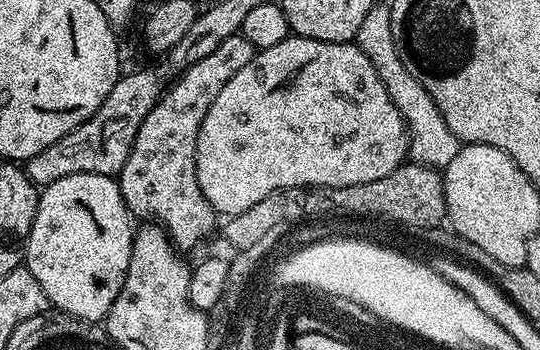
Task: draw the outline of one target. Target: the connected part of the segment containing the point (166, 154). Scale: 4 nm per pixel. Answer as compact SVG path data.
M240 33L221 41L213 53L182 72L176 78L179 80L164 90L149 117L141 121L129 157L117 176L121 197L132 216L158 223L180 252L187 253L190 247L209 238L217 220L217 212L205 201L201 185L197 185L197 133L201 133L201 121L205 121L209 105L217 101L217 93L221 93L229 77L249 65L256 50Z

